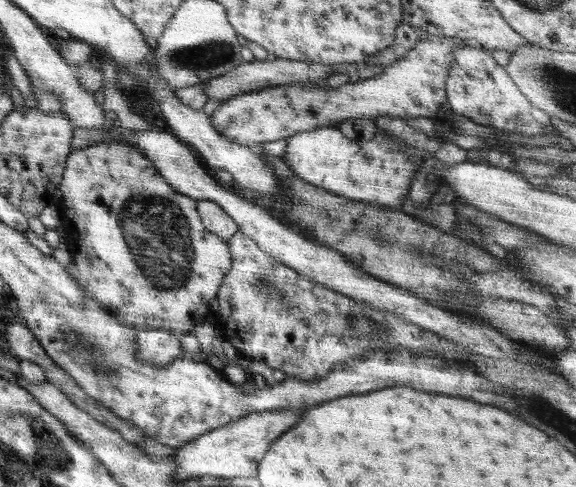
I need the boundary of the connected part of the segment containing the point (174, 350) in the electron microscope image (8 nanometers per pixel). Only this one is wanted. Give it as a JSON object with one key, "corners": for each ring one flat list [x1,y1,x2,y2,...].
{"corners":[[164,329,136,330,136,359,165,367,180,356,180,337]]}

